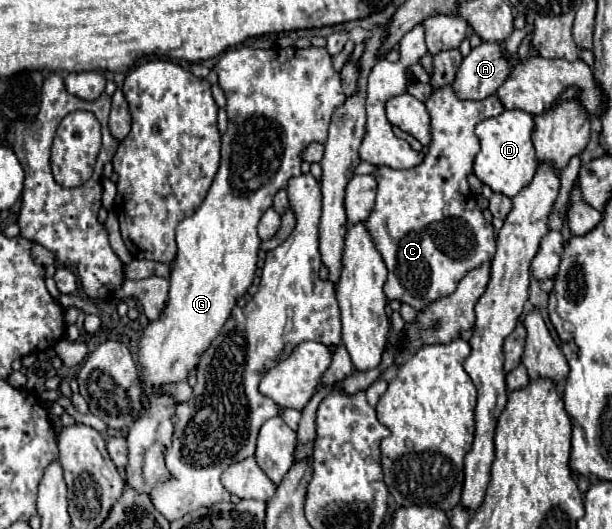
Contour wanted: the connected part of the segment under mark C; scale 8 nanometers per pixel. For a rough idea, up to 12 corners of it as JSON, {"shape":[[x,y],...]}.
{"shape":[[499,98],[425,102],[433,142],[379,168],[365,226],[415,310],[489,262],[467,176]]}

